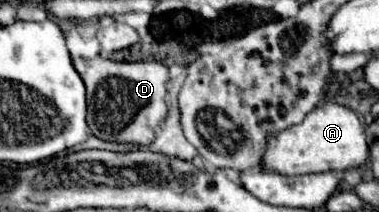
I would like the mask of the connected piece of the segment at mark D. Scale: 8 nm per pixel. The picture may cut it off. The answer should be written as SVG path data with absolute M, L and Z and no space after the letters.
M101 55L93 59L73 57L73 65L87 87L87 123L93 135L105 141L149 145L167 115L167 67L157 61L111 61Z

